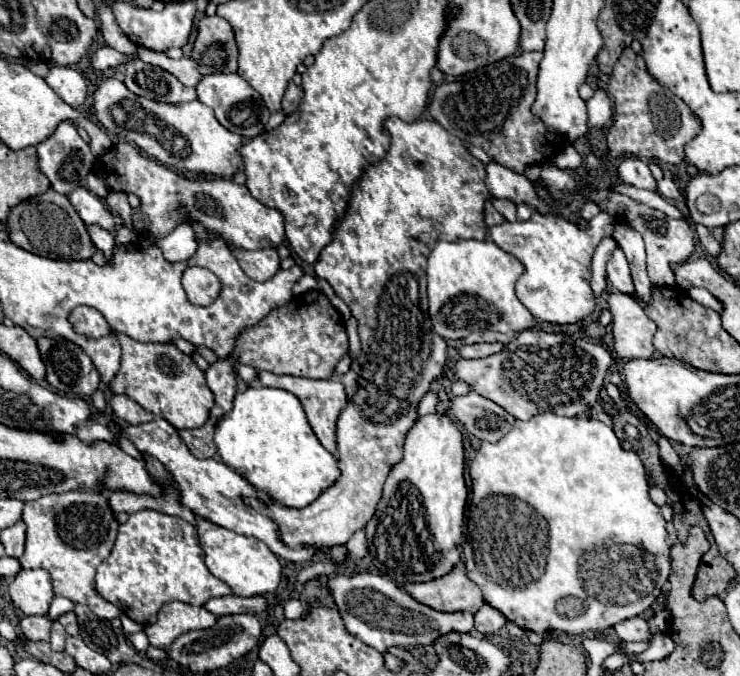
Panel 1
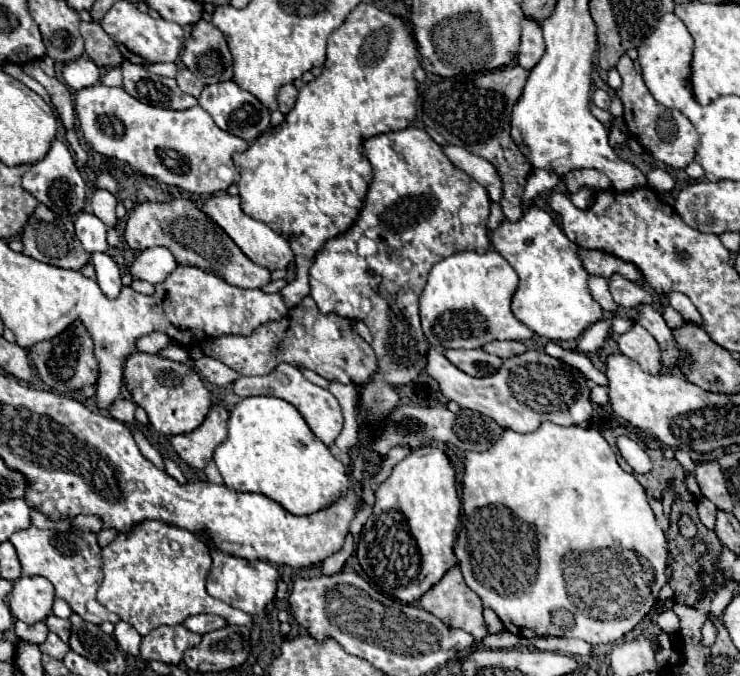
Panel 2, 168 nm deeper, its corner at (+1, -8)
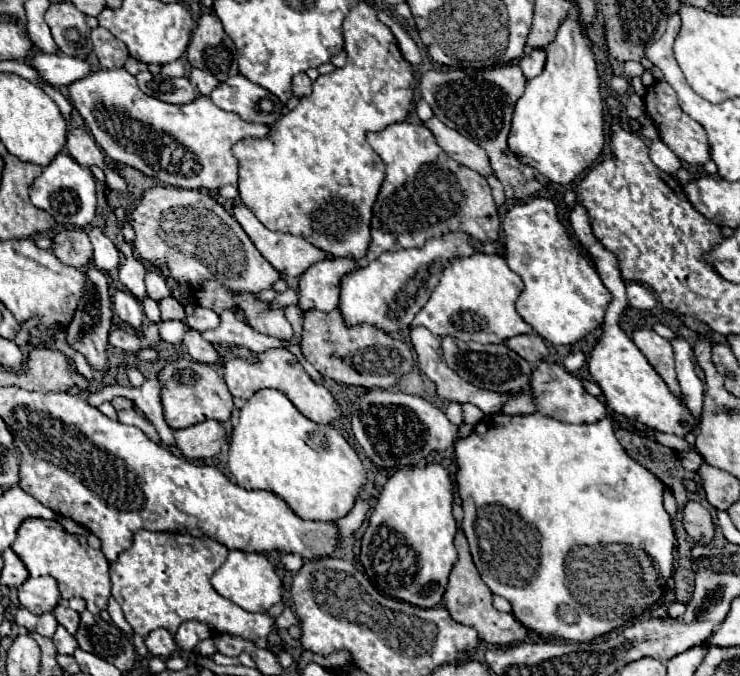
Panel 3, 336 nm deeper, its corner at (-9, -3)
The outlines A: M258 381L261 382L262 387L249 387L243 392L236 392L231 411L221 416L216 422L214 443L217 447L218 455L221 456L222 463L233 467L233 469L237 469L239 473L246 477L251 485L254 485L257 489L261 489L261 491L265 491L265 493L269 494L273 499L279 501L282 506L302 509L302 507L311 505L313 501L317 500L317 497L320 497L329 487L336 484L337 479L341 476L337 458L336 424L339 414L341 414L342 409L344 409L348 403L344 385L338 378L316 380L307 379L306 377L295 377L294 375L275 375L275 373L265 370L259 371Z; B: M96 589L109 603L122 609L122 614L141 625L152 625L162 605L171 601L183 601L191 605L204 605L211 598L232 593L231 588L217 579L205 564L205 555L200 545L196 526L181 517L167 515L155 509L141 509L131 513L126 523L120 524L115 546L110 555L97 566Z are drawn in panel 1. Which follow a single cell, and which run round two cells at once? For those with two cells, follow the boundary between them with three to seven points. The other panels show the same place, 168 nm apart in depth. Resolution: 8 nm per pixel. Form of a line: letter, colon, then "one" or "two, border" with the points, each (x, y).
A: two, border (263, 386), (288, 390), (300, 403), (316, 438), (336, 457)
B: one

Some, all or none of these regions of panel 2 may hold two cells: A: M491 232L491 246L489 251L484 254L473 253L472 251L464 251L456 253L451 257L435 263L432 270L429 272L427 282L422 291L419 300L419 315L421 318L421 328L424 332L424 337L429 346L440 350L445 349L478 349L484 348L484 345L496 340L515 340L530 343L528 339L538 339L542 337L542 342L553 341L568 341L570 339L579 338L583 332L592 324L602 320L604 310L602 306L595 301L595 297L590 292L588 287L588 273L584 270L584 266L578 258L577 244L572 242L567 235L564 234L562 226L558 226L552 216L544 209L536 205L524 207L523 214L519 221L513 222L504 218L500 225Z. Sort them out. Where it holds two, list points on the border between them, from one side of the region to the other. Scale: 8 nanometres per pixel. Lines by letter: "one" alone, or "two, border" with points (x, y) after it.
A: two, border (492, 249), (516, 273), (518, 282), (511, 296), (510, 309), (535, 336)

